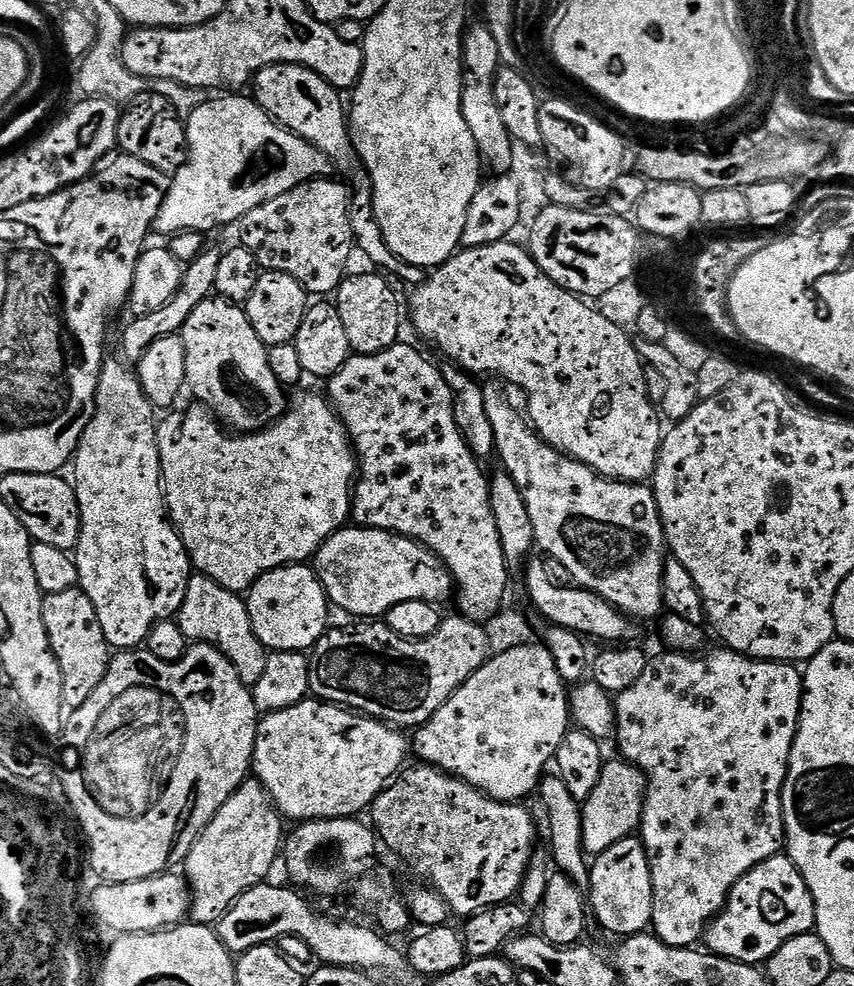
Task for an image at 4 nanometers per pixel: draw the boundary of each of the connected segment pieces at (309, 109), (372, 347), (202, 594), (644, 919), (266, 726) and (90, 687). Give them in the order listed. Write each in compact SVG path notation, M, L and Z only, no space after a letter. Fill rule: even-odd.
M275 64L263 68L256 75L255 88L256 103L261 104L283 128L290 129L294 135L301 136L303 140L322 150L322 154L326 154L332 160L333 169L337 173L341 172L339 175L350 185L348 213L355 247L359 251L361 248L377 264L377 269L385 268L380 270L385 273L393 272L398 279L405 280L406 283L412 284L411 286L423 284L426 279L425 269L399 260L390 250L390 246L386 246L382 226L378 226L378 218L374 214L372 179L352 144L350 116L346 111L345 101L344 104L340 101L341 93L338 89L330 81L323 80L313 68L304 68L301 64Z
M360 272L357 276L345 275L334 293L334 306L340 311L342 326L346 326L346 338L352 352L362 356L392 348L401 339L400 300L396 297L395 290L383 280L385 277L372 272Z
M194 574L186 586L186 598L182 598L178 623L189 642L209 644L218 649L236 667L244 684L251 686L262 678L270 652L258 642L258 634L254 634L248 606L241 593L226 590L208 576Z
M631 835L617 842L616 845L610 846L591 861L590 871L592 877L587 887L592 891L592 896L590 892L590 912L595 923L597 920L606 931L613 932L616 938L641 935L652 922L652 871L643 839Z
M309 698L290 706L286 710L267 713L261 719L256 731L256 745L252 755L252 772L255 779L260 781L260 785L268 791L269 796L272 798L272 803L275 804L285 821L296 820L295 822L303 822L306 820L347 820L356 818L371 809L372 803L378 798L378 794L382 794L382 790L388 787L405 767L406 761L404 759L407 758L408 752L410 756L410 740L409 737L407 740L404 736L407 735L401 729L385 724L383 720L375 720L372 716L354 712L351 708L341 708L339 704L329 704L326 700Z
M71 588L70 590L62 590L62 594L47 594L44 598L44 625L46 626L46 634L48 635L48 645L52 647L52 652L57 658L57 662L61 667L62 686L64 687L64 704L69 709L75 710L81 708L82 705L89 703L96 696L98 686L108 677L108 661L110 659L110 645L106 634L102 634L102 622L98 622L98 610L94 610L94 602L90 602L90 598L85 592L79 588Z

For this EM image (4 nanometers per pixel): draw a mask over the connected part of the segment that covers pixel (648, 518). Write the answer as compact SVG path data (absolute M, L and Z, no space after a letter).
M488 386L484 388L484 397L486 414L490 414L490 426L494 426L496 435L495 453L500 456L505 466L503 469L515 481L530 510L539 551L541 548L549 552L552 560L562 562L562 566L572 572L572 579L579 587L606 598L627 616L640 622L652 620L656 615L659 617L666 608L664 568L670 559L670 549L655 491L644 482L609 480L600 476L582 461L572 459L541 439L522 412L520 417L519 410L504 400L502 393Z

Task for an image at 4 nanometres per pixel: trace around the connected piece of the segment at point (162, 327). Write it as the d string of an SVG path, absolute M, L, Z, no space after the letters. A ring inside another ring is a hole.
M212 246L205 247L204 253L185 267L184 281L178 290L178 294L174 294L174 298L170 298L170 302L166 302L166 306L162 306L162 310L154 310L154 314L146 314L145 316L129 319L130 322L124 330L123 359L133 366L139 365L140 361L146 358L150 346L154 342L158 342L158 338L166 338L167 336L183 333L186 326L186 318L190 318L190 314L194 314L194 309L203 300L209 299L216 292L218 262L221 255L221 249L218 250L212 248Z

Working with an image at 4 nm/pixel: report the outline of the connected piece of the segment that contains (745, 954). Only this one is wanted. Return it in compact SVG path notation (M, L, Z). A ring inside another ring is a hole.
M787 854L771 856L734 885L724 908L708 925L706 948L714 956L760 966L790 938L812 932L815 926L814 898L802 874Z

